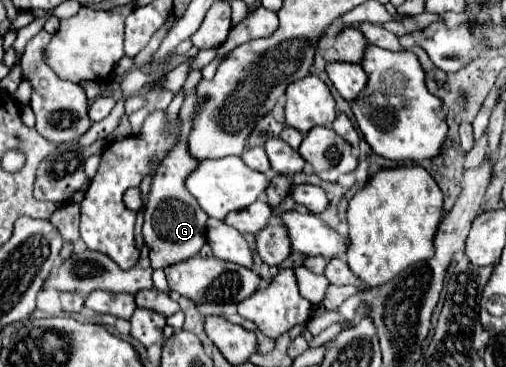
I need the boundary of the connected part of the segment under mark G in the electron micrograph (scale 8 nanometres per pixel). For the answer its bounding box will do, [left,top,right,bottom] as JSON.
[144,93,208,269]

